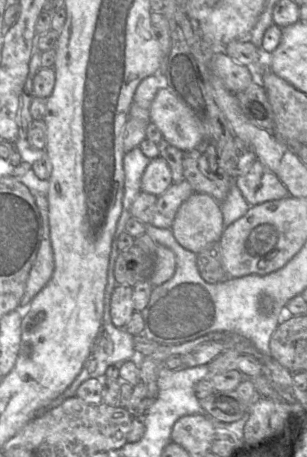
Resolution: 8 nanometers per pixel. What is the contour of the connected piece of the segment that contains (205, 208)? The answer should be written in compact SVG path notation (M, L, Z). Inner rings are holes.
M193 193L182 203L171 226L178 243L195 254L218 242L224 229L221 204L203 193Z

